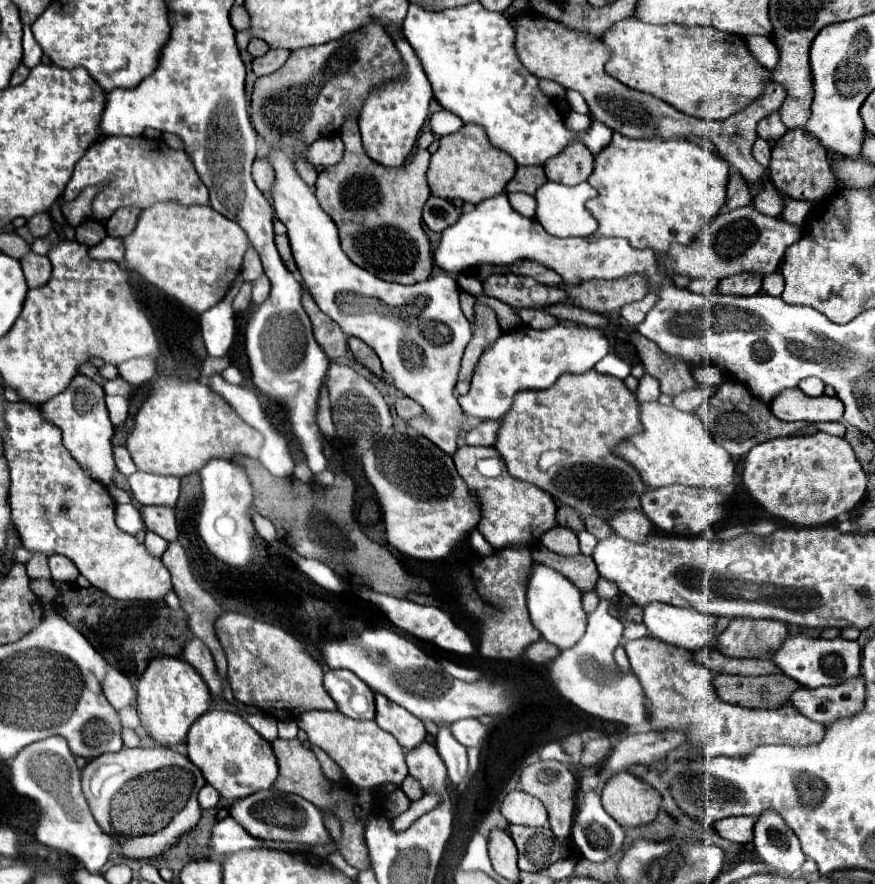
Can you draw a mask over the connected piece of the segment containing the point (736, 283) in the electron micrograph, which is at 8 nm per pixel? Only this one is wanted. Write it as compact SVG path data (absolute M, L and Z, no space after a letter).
M740 273L728 279L722 279L718 289L730 295L756 295L762 289L762 275L758 273Z

